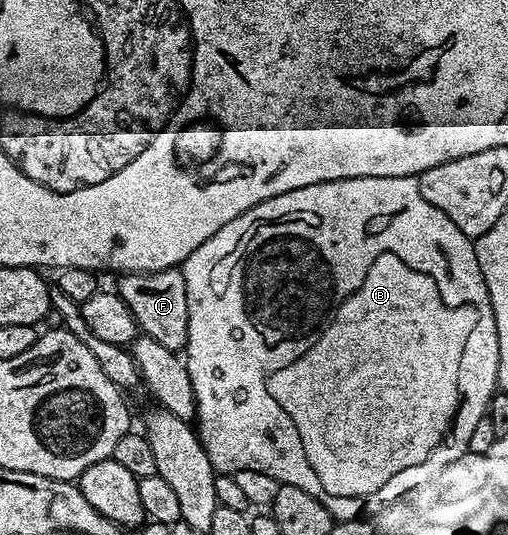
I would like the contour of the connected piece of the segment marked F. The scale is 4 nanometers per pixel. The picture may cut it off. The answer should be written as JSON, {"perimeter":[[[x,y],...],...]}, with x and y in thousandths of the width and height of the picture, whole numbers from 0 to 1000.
{"perimeter":[[[352,499],[301,508],[246,508],[234,518],[232,544],[240,564],[256,572],[270,615],[281,626],[305,632],[327,654],[360,660],[374,624],[374,572],[366,564],[366,520]]]}

